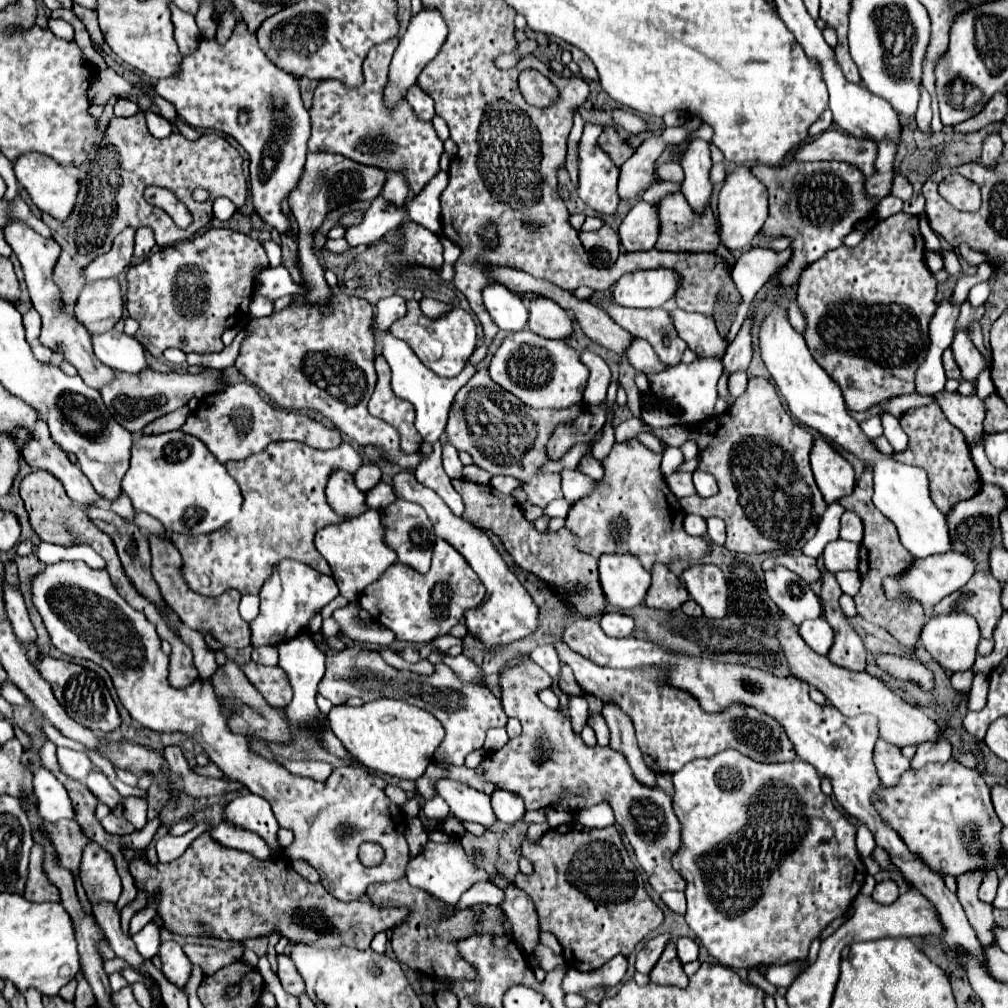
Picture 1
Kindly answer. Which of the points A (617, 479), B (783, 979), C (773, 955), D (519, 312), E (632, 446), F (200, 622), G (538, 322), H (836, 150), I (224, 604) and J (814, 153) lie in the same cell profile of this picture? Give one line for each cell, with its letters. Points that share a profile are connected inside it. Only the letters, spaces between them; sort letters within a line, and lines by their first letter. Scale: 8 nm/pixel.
A E
B
C
D
F I
G
H J

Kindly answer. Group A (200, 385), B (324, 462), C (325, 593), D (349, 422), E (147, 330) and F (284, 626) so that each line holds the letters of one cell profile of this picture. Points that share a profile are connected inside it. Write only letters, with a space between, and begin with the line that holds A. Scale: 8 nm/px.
A
B
C F
D
E

